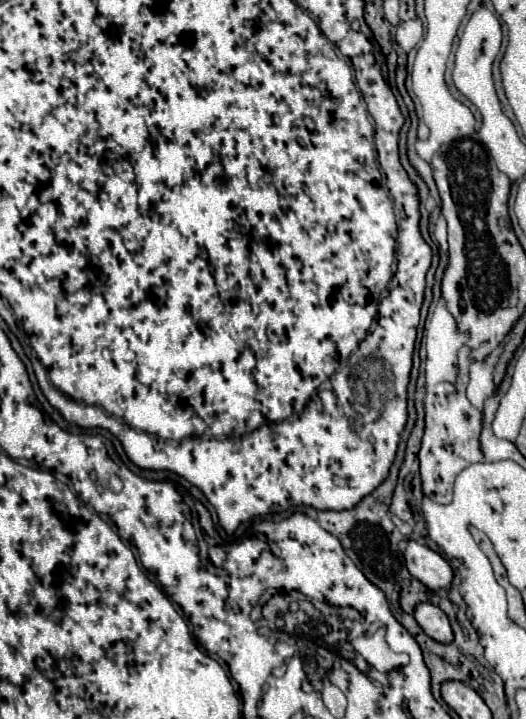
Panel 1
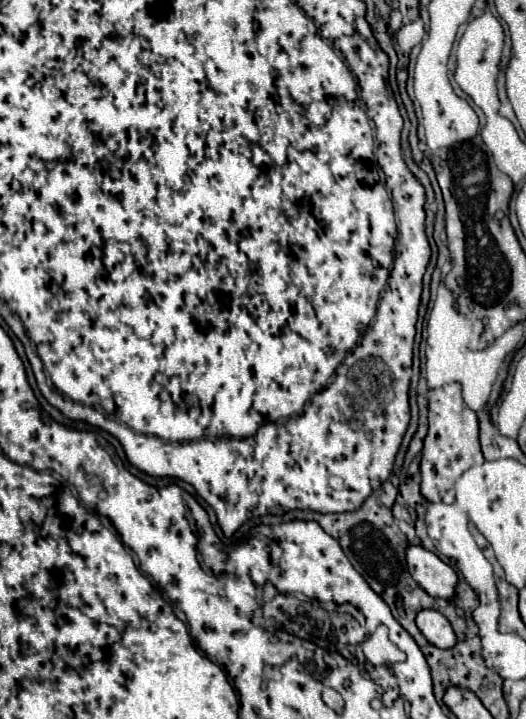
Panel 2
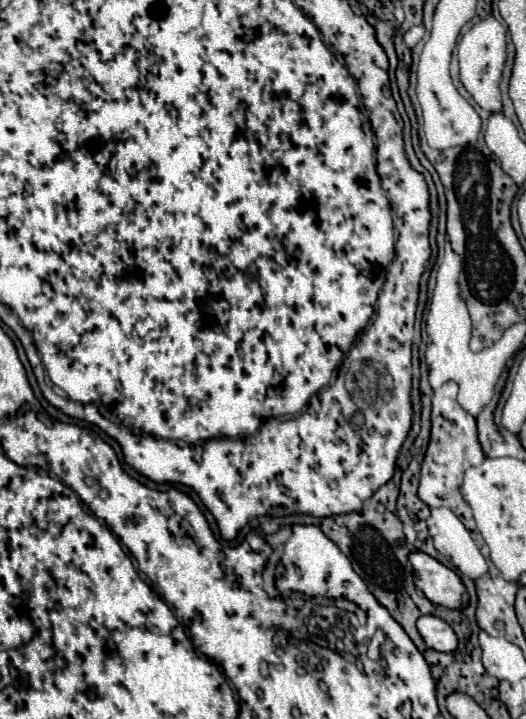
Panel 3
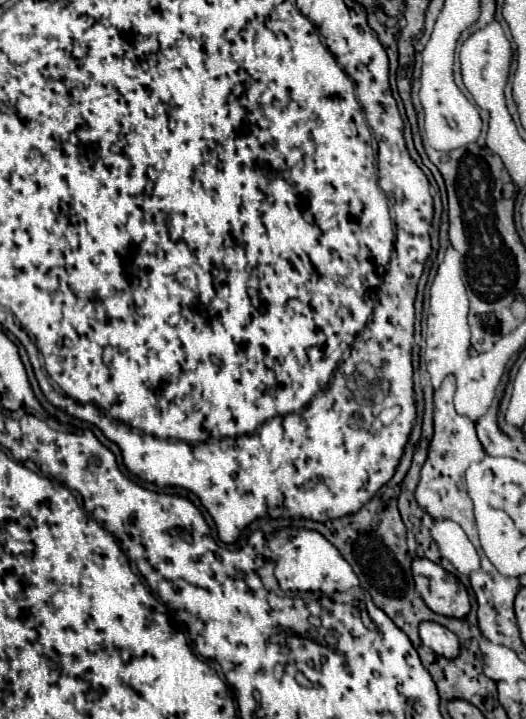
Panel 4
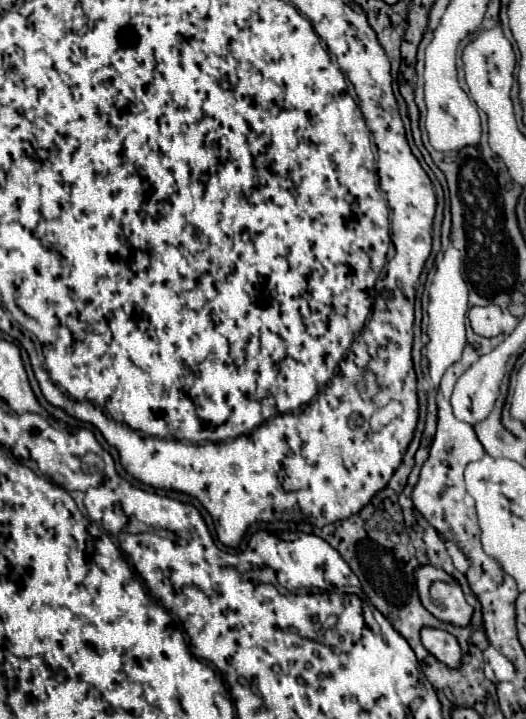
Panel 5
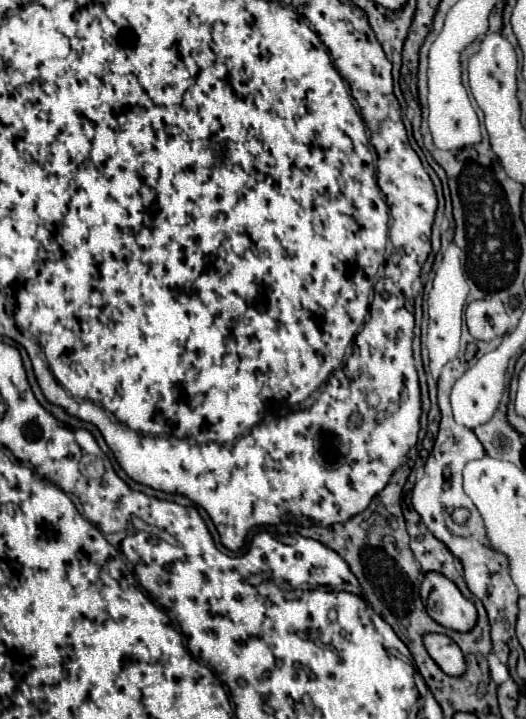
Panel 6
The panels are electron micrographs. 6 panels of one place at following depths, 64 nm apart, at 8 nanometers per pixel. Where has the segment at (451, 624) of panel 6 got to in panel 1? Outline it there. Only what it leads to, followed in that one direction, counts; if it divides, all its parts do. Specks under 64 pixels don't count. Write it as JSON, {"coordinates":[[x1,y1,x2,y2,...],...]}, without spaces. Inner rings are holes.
{"coordinates":[[410,540,404,550,404,558,408,572,416,580,420,580,428,590,450,590,454,572,438,552,430,550,426,544]]}

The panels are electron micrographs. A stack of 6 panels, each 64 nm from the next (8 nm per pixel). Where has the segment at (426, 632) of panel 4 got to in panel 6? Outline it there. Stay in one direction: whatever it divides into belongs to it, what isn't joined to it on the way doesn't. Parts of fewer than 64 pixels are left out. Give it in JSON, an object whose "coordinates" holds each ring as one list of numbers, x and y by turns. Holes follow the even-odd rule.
{"coordinates":[[428,634,424,636,424,646,430,658,438,664,438,668,448,676,462,676,466,672,466,662,462,650,444,634]]}

